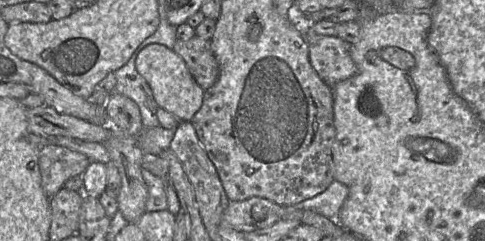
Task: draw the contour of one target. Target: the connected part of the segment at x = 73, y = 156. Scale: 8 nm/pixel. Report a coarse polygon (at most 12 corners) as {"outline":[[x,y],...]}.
{"outline":[[44,146],[39,170],[46,195],[84,174],[84,154]]}

